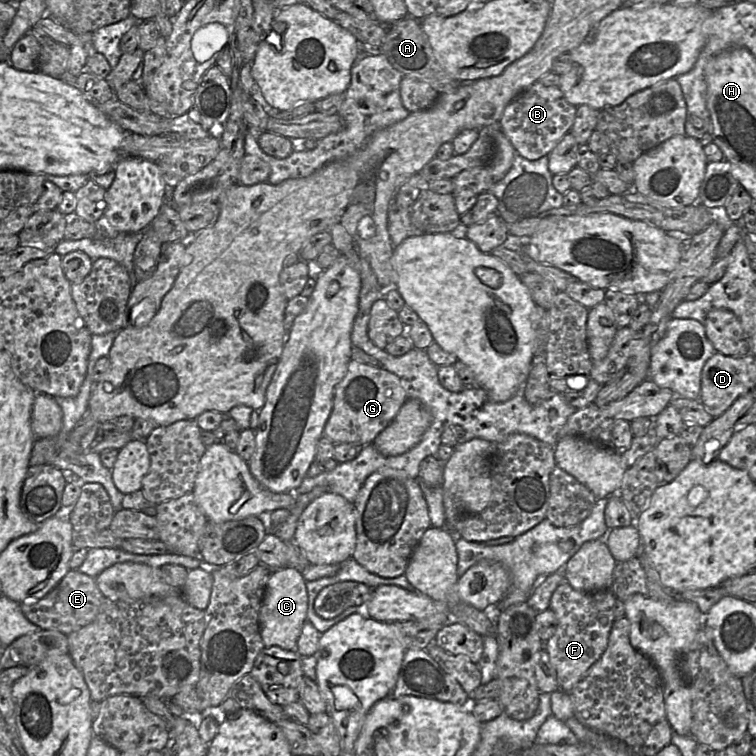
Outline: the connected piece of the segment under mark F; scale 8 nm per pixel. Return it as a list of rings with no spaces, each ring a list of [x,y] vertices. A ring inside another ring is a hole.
[[[566,580],[553,592],[549,608],[555,613],[557,627],[553,636],[544,644],[544,649],[556,670],[559,690],[570,692],[606,650],[616,619],[615,600],[611,589],[582,592],[574,589]]]

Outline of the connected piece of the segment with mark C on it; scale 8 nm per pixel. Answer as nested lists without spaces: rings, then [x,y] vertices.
[[[291,566],[272,570],[259,613],[260,636],[265,647],[278,646],[294,651],[301,629],[307,620],[308,593],[301,572]]]

